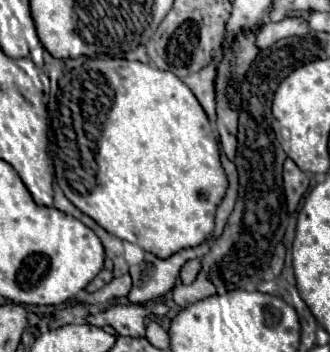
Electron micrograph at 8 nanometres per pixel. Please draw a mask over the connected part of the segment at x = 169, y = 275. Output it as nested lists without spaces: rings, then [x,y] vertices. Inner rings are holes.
[[[208,244],[180,250],[164,260],[154,254],[146,254],[142,264],[130,266],[130,276],[134,284],[128,294],[128,300],[132,304],[144,304],[148,300],[164,296],[166,292],[172,290],[182,264],[192,258],[202,258],[206,252],[208,252]]]

